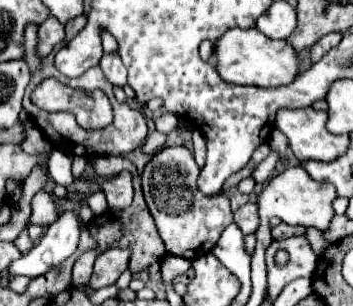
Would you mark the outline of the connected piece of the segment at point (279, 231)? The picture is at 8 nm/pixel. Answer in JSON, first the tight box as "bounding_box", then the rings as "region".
{"bounding_box":[273,223,305,239],"region":[[[279,223],[273,227],[273,239],[285,239],[293,235],[305,235],[305,227],[289,227],[287,223]]]}

